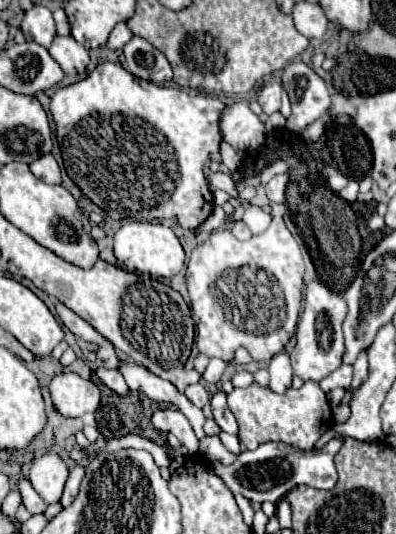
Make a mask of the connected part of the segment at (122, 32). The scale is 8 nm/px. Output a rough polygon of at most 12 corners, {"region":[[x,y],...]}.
{"region":[[127,23],[115,25],[109,35],[109,49],[123,49],[133,37]]}

